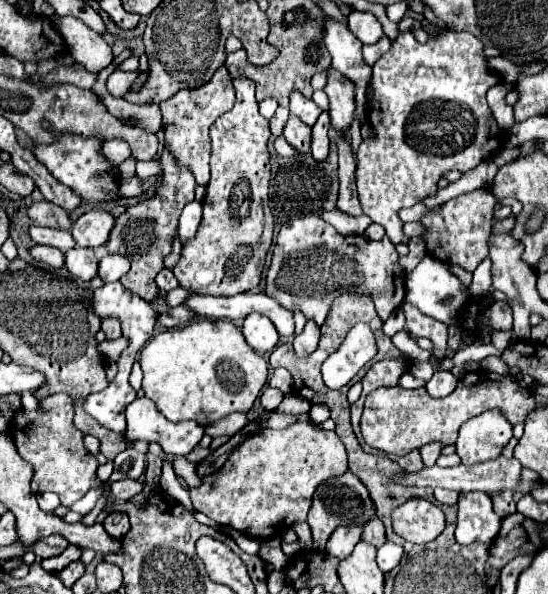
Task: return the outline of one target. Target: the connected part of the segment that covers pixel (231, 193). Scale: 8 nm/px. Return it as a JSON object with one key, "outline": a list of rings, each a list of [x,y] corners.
{"outline":[[[246,77],[234,79],[234,89],[236,89],[236,105],[220,115],[212,129],[212,159],[210,159],[210,169],[212,177],[206,185],[206,195],[202,199],[204,215],[202,223],[198,227],[196,237],[186,241],[182,245],[182,255],[176,267],[172,269],[180,287],[198,293],[198,295],[214,295],[214,297],[232,297],[238,293],[252,291],[258,287],[262,269],[264,269],[264,259],[266,251],[270,249],[272,243],[272,227],[274,227],[274,217],[268,211],[268,181],[270,181],[270,155],[268,155],[268,139],[270,139],[270,127],[268,119],[264,119],[258,113],[258,101],[254,97],[254,83]]]}

